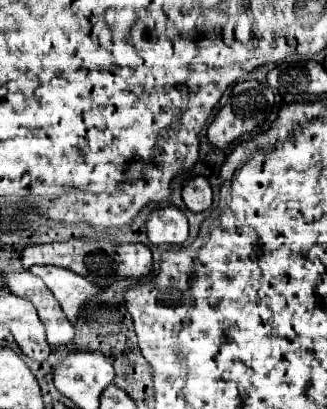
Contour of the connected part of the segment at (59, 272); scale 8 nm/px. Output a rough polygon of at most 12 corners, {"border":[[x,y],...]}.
{"border":[[37,264],[29,270],[47,284],[73,324],[93,282],[61,266]]}

